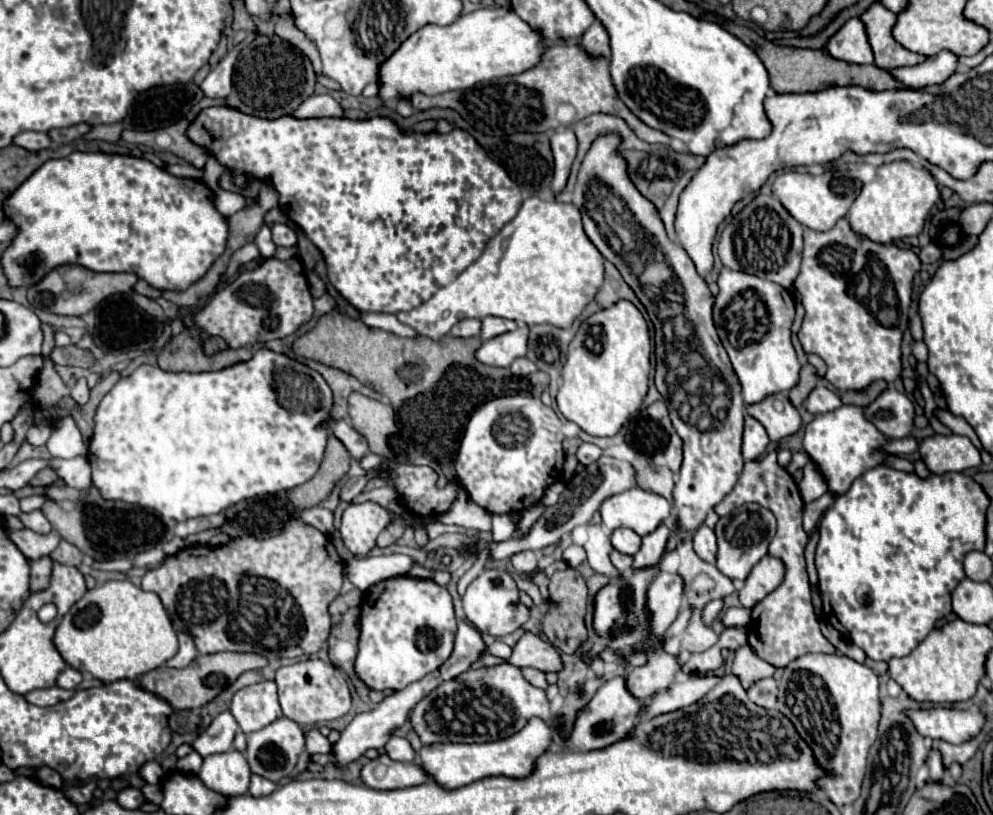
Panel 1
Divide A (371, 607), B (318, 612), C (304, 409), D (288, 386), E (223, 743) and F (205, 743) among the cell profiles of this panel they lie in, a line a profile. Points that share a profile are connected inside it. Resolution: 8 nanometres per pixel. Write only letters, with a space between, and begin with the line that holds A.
A
B
C D
E F

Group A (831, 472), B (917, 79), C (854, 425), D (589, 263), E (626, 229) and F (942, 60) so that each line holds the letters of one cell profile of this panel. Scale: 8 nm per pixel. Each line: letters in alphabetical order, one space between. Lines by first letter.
A C
B F
D
E

